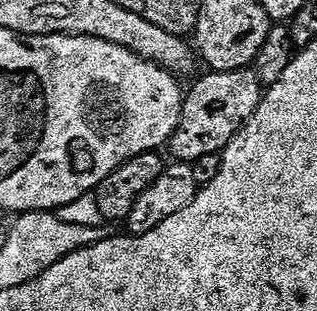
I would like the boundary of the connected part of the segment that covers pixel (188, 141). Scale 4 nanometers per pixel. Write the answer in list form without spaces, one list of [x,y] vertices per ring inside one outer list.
[[[253,68],[238,69],[234,73],[210,71],[207,74],[207,77],[200,78],[185,94],[178,130],[168,142],[168,149],[171,149],[178,156],[175,158],[182,163],[197,163],[204,159],[204,155],[221,154],[228,142],[242,130],[242,126],[256,112],[264,96],[264,82]]]

